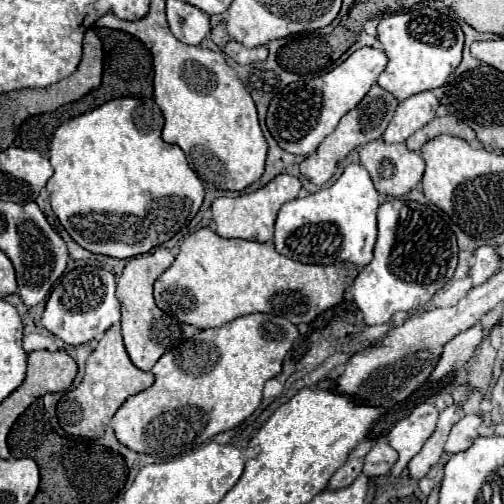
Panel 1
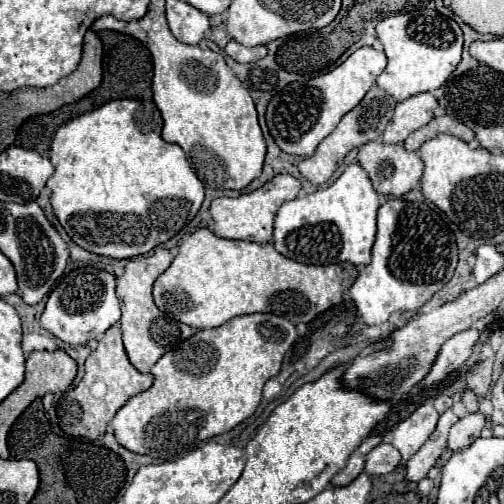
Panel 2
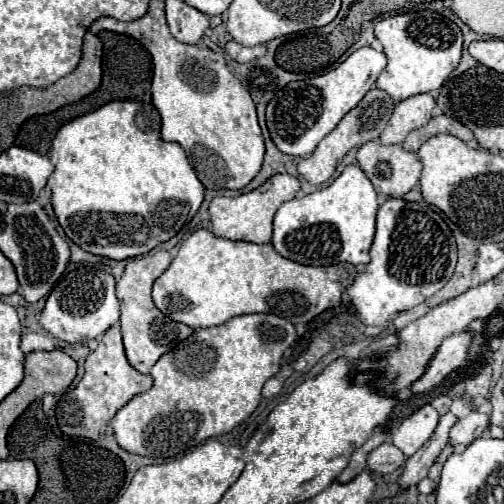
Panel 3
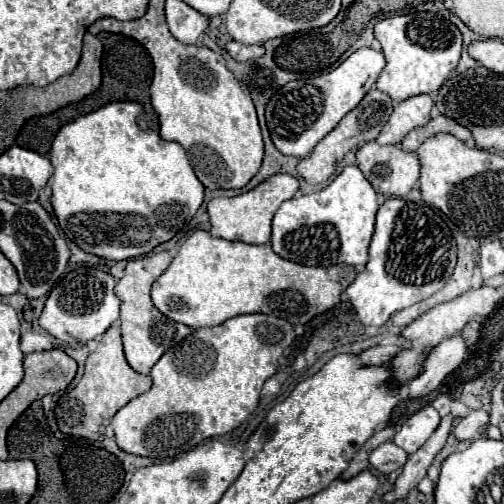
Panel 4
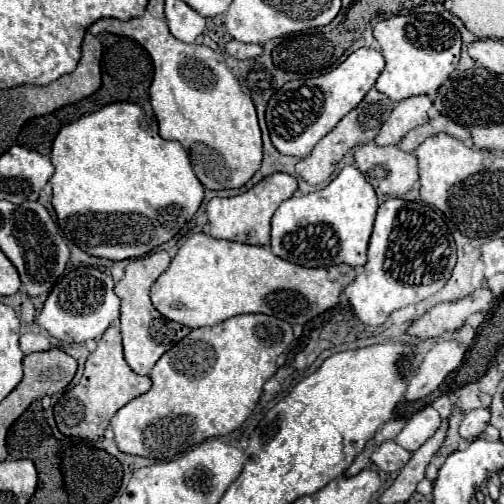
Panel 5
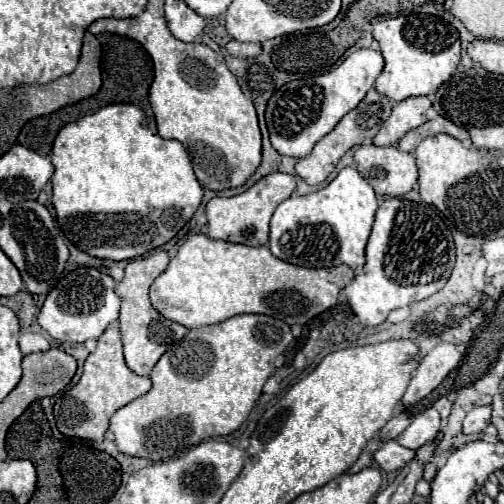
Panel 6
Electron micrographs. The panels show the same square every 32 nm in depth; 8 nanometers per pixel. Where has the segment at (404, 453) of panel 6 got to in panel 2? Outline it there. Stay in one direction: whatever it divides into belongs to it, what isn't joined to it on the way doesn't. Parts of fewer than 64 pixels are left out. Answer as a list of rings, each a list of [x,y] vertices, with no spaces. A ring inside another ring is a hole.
[[[382,442],[374,450],[370,450],[370,454],[366,456],[364,472],[368,472],[368,474],[390,474],[400,464],[402,464],[400,452],[390,442]]]

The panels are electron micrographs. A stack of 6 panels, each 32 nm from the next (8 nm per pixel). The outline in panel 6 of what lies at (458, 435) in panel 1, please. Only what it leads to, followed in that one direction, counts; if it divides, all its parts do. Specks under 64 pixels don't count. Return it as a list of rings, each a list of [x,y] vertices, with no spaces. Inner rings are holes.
[[[478,406],[478,408],[470,410],[464,420],[464,434],[482,432],[488,426],[490,416],[492,416],[492,406]]]

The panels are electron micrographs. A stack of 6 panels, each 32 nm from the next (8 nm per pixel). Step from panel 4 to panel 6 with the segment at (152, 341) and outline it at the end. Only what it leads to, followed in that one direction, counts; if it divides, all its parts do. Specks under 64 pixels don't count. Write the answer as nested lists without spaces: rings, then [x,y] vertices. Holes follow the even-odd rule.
[[[160,248],[154,250],[150,256],[134,258],[128,262],[122,282],[116,284],[116,294],[122,300],[120,332],[122,332],[122,342],[124,342],[124,360],[126,360],[128,368],[138,376],[148,376],[152,372],[154,364],[160,360],[160,356],[188,332],[184,326],[180,326],[176,322],[162,320],[162,316],[152,308],[150,298],[148,298],[150,284],[166,270],[168,262],[170,262],[170,256]]]

